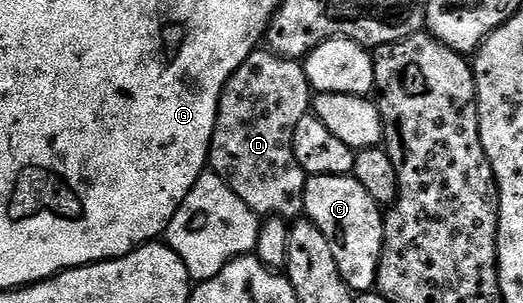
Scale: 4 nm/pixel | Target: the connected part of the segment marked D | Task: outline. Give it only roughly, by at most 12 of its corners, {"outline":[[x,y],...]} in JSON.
{"outline":[[258,48],[221,93],[208,169],[258,216],[305,213],[304,65]]}

